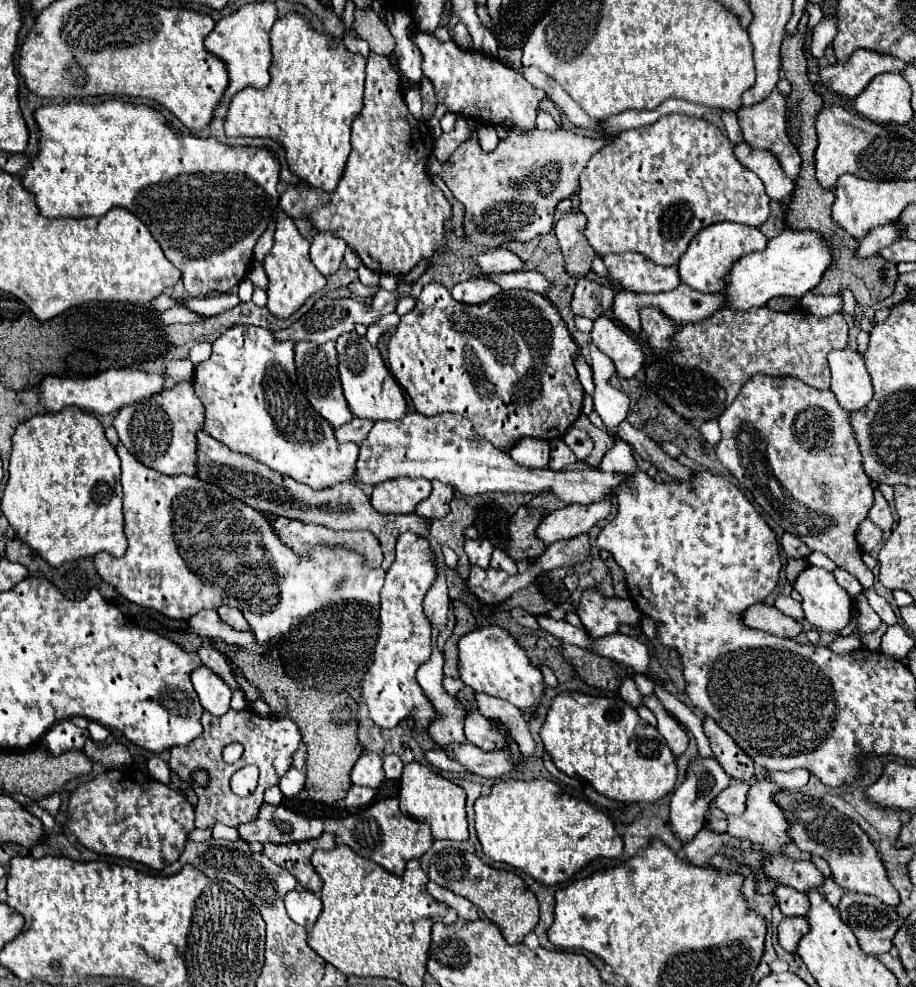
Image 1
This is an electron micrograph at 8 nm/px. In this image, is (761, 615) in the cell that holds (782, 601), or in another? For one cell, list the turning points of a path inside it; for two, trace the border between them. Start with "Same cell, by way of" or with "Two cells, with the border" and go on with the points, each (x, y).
Two cells, with the border (774, 605), (775, 608), (783, 612), (783, 614), (786, 614), (791, 618), (795, 618), (796, 621), (799, 621)

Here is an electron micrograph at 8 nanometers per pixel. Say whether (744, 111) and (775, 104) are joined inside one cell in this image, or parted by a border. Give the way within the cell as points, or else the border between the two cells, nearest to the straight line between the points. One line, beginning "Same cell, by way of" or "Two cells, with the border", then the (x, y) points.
Same cell, by way of (762, 108)

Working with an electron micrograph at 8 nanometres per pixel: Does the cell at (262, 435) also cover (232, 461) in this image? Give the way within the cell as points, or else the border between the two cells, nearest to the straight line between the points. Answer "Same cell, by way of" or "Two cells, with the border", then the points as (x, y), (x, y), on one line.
Two cells, with the border (203, 429), (207, 434), (228, 446), (232, 451), (250, 456), (263, 464)

